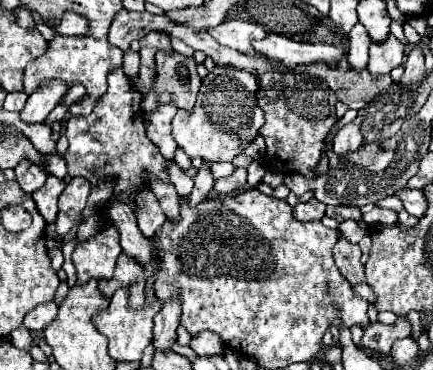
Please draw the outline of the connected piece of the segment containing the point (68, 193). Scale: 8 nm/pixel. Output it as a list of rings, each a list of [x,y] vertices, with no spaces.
[[[77,176],[67,184],[67,188],[59,198],[59,214],[55,222],[59,236],[65,236],[67,230],[77,224],[79,214],[85,208],[85,202],[89,198],[89,192],[91,192],[91,184],[83,176]]]

